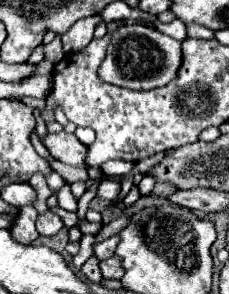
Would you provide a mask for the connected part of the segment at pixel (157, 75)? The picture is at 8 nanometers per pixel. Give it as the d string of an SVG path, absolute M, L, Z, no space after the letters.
M130 24L112 36L108 56L100 66L100 78L130 90L152 90L166 86L178 76L182 58L182 42L142 24Z

